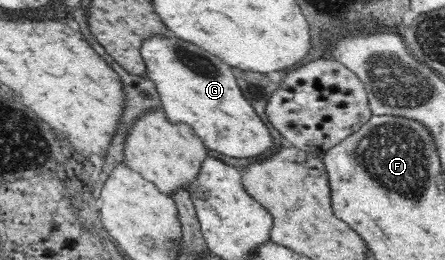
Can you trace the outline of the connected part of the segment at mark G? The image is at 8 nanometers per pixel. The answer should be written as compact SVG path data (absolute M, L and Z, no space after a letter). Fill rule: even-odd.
M155 34L143 41L140 54L146 65L145 77L151 80L159 92L165 118L171 124L187 124L209 150L223 153L233 158L255 159L272 148L272 135L267 130L250 101L243 95L232 67L215 55L197 45L180 39L175 34L161 36Z

